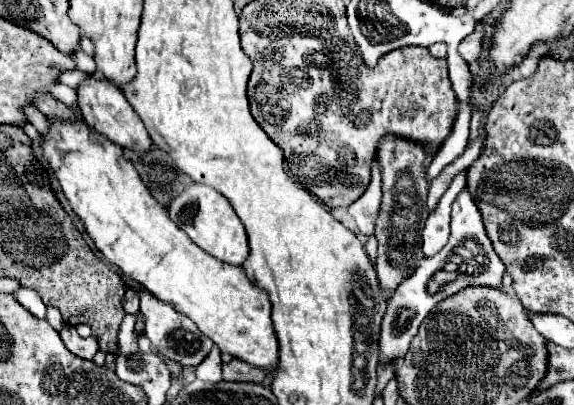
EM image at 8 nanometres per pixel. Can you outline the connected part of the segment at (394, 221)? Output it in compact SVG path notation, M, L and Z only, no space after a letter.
M384 135L378 143L378 161L382 167L382 205L376 219L376 239L378 239L378 259L376 259L376 275L380 285L384 287L386 297L394 293L394 287L414 271L422 253L422 227L428 219L426 195L430 183L426 181L426 151L420 143Z

